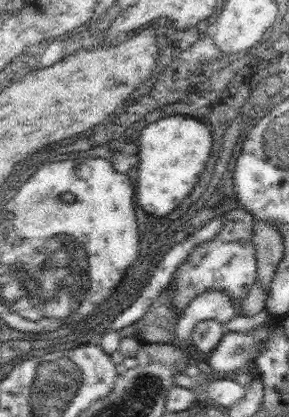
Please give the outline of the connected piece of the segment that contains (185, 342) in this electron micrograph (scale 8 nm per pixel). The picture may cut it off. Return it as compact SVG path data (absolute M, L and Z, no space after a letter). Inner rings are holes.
M209 290L200 296L194 297L193 301L182 311L180 319L175 325L175 347L183 353L190 354L190 337L195 325L201 321L215 319L222 324L229 323L241 313L241 304L232 302L227 292L221 290Z

